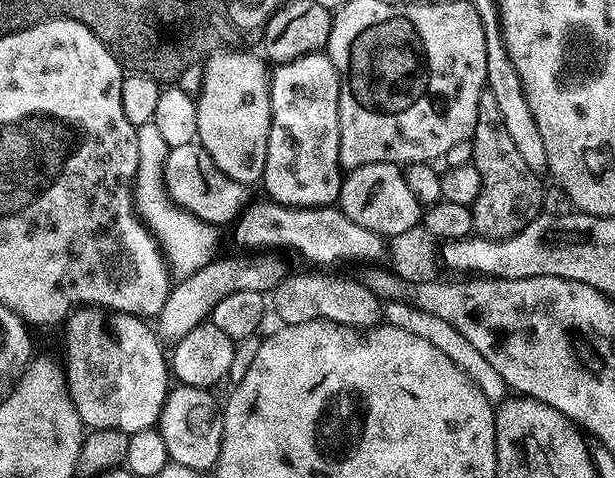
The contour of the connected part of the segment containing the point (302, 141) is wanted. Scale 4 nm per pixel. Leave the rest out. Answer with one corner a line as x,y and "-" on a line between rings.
322,51
279,64
275,69
270,81
272,124
261,179
266,185
265,196
279,205
299,209
333,206
344,180
344,170
338,164
338,73

